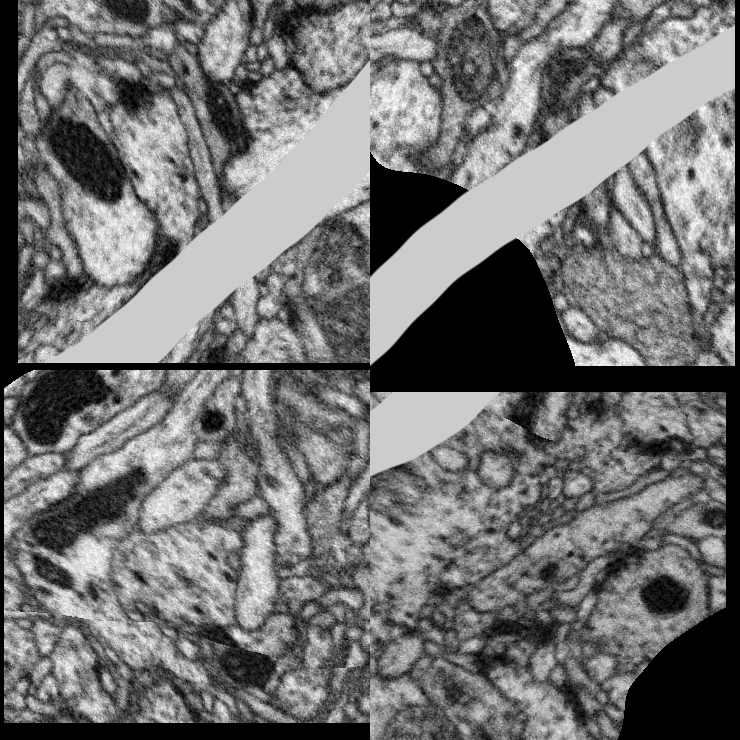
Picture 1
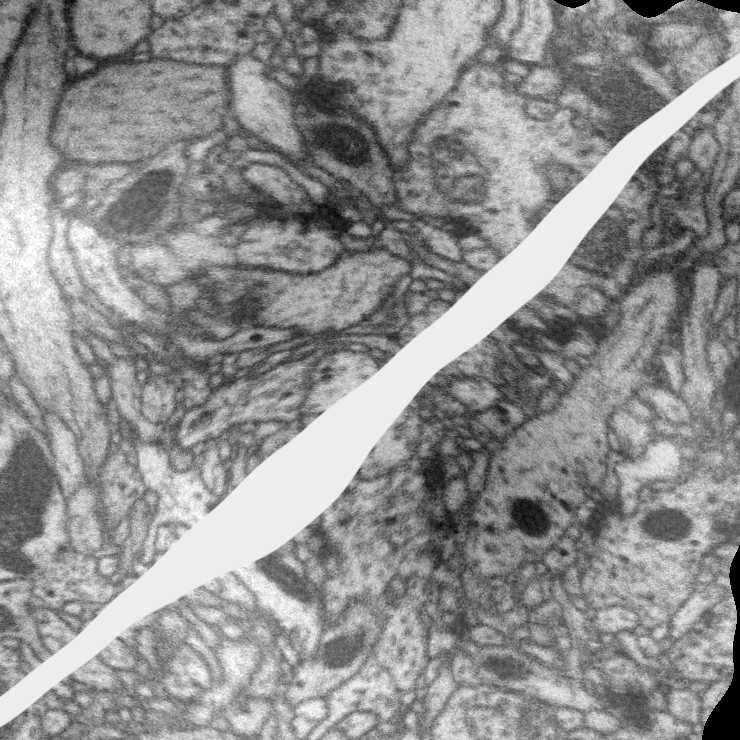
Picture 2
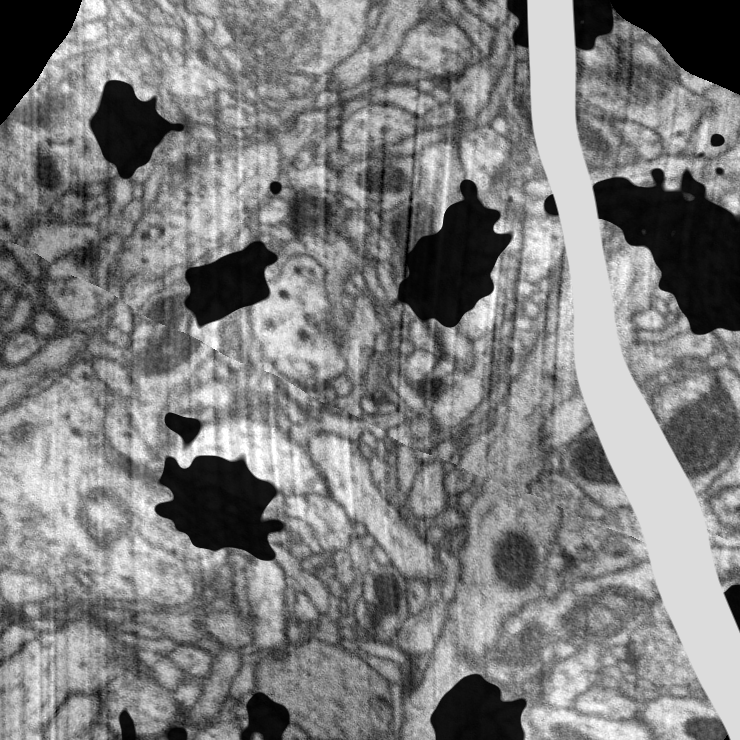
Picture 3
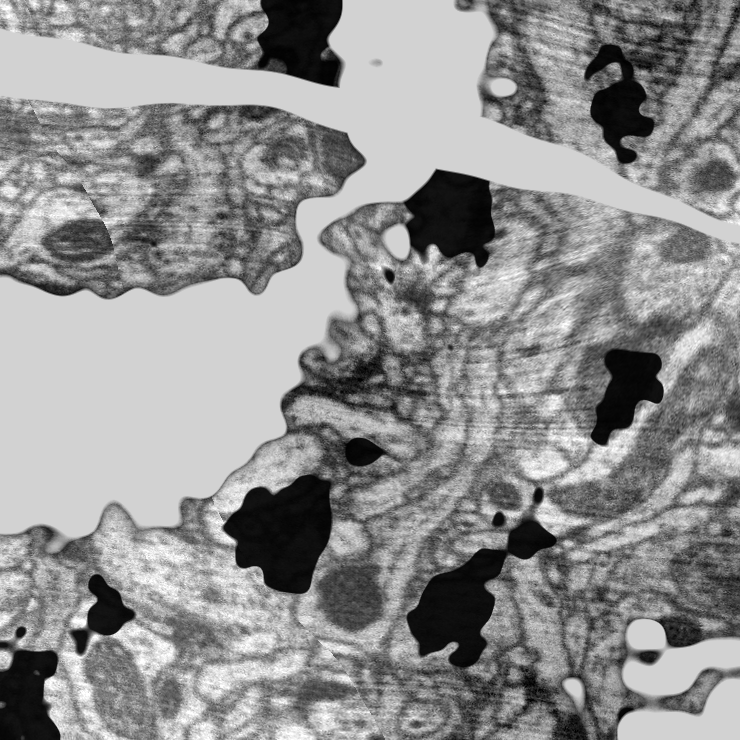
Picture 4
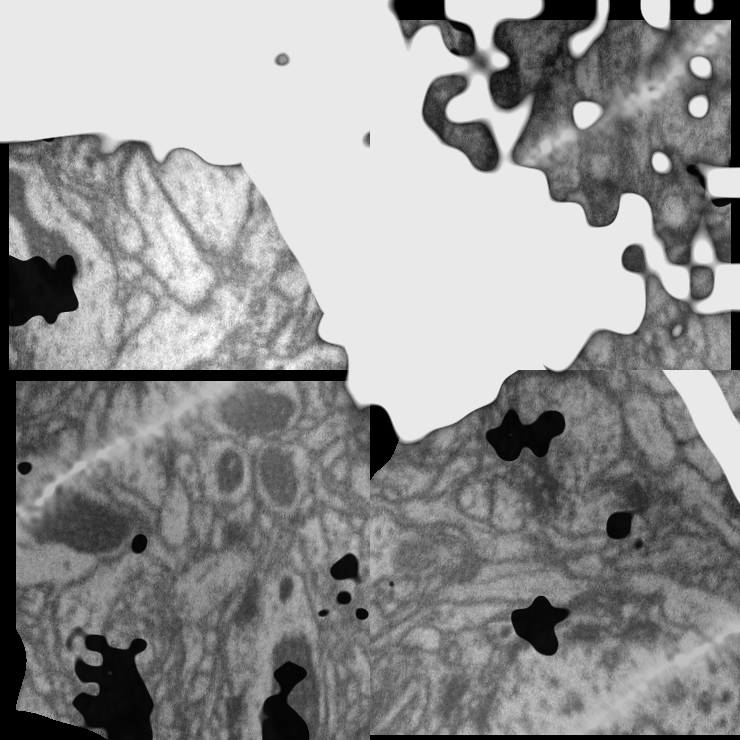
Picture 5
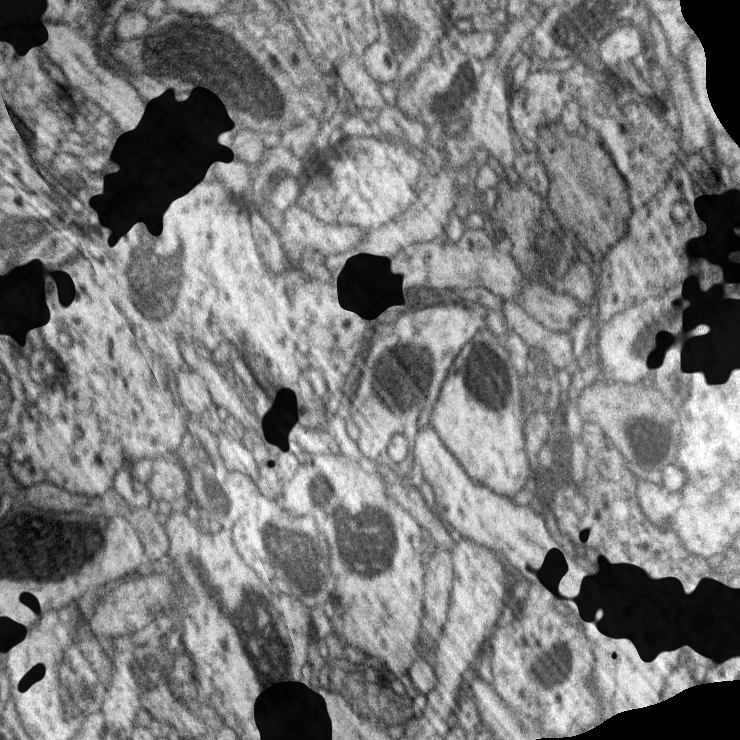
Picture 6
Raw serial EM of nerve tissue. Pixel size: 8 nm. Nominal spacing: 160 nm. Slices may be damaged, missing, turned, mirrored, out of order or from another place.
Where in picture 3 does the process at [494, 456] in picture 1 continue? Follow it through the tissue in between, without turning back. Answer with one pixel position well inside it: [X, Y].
[293, 318]

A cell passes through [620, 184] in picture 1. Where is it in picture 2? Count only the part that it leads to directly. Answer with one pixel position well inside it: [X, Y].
[355, 724]

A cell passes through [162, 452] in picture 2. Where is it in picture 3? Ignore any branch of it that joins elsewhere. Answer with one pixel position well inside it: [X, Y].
[423, 230]

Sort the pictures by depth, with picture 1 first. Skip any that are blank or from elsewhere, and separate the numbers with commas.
1, 2, 3, 4, 5, 6

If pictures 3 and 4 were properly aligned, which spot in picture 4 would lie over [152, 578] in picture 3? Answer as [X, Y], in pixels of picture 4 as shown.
[289, 636]

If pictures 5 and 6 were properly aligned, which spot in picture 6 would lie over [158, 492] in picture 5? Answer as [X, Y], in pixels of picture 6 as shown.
[100, 509]

